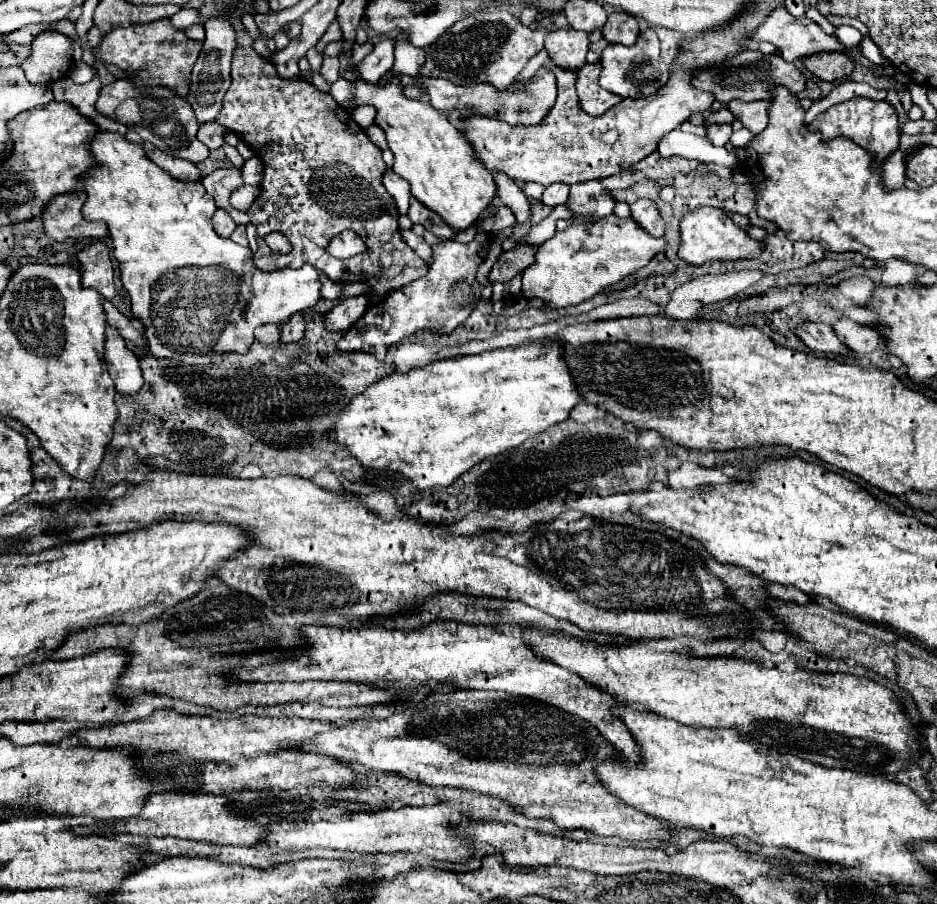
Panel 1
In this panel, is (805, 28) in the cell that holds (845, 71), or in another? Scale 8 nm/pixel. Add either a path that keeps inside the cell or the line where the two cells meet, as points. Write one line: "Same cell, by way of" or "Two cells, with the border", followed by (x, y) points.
Two cells, with the border (802, 60), (806, 59), (807, 57), (812, 57), (817, 53), (845, 52), (847, 53), (847, 55), (850, 55), (854, 59), (854, 61)

